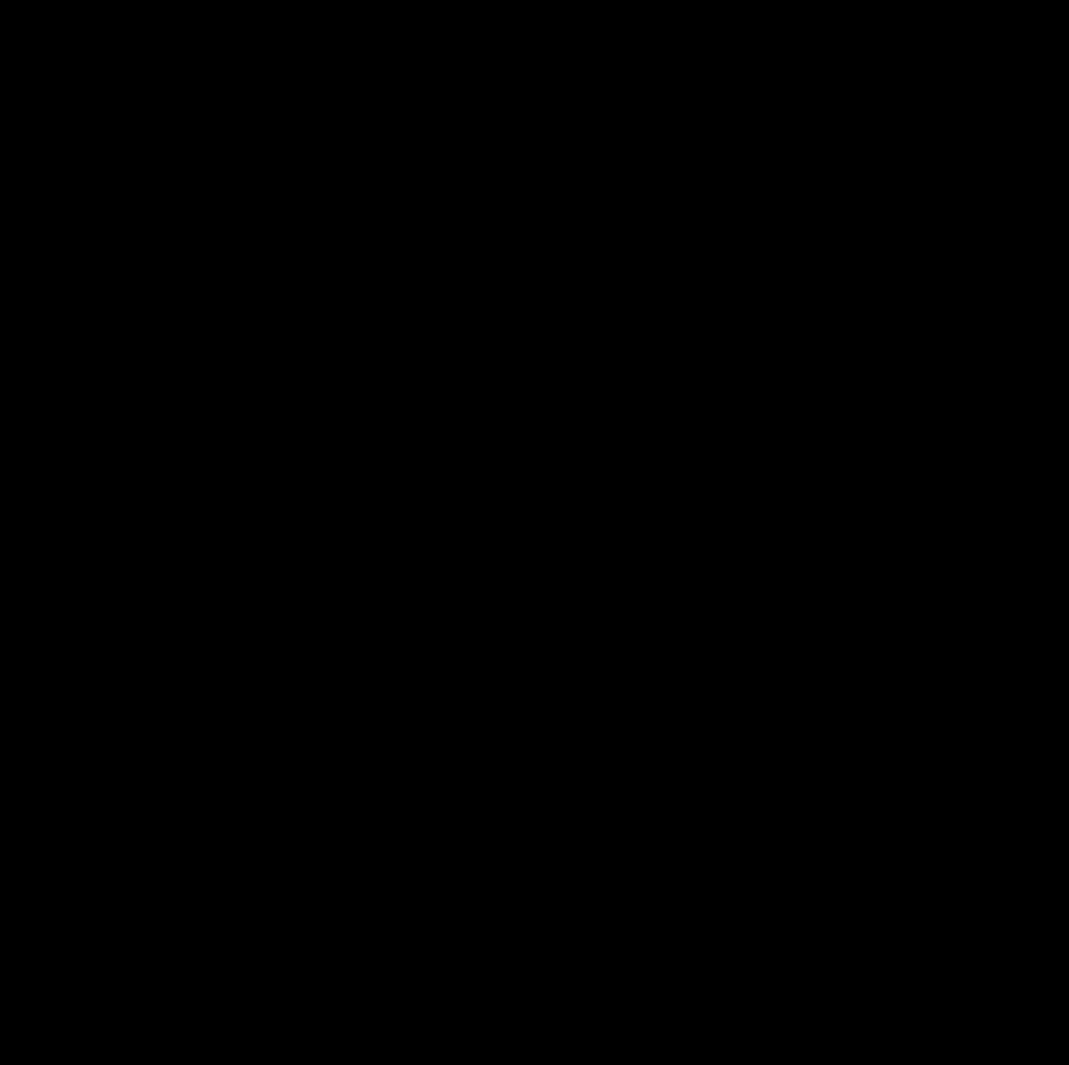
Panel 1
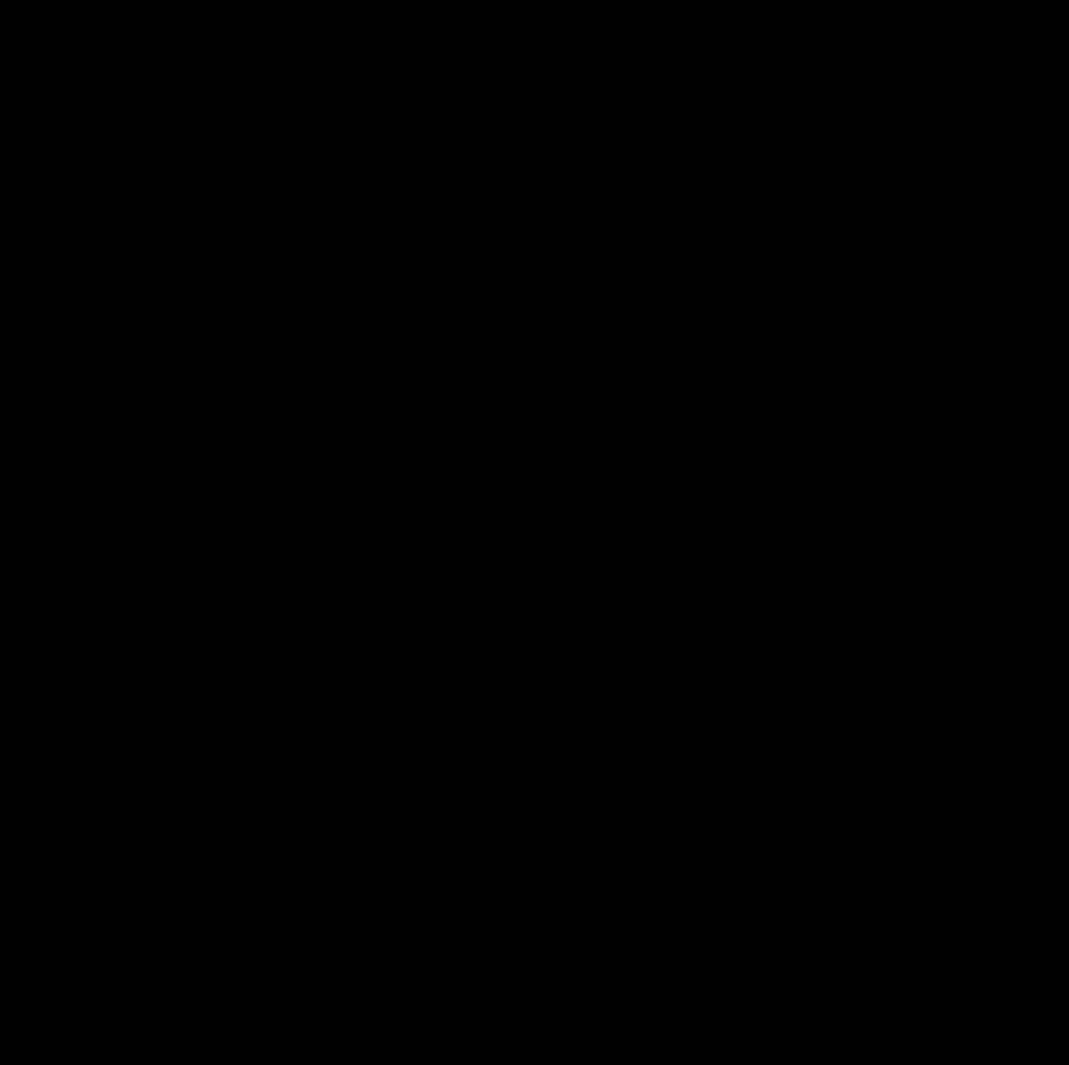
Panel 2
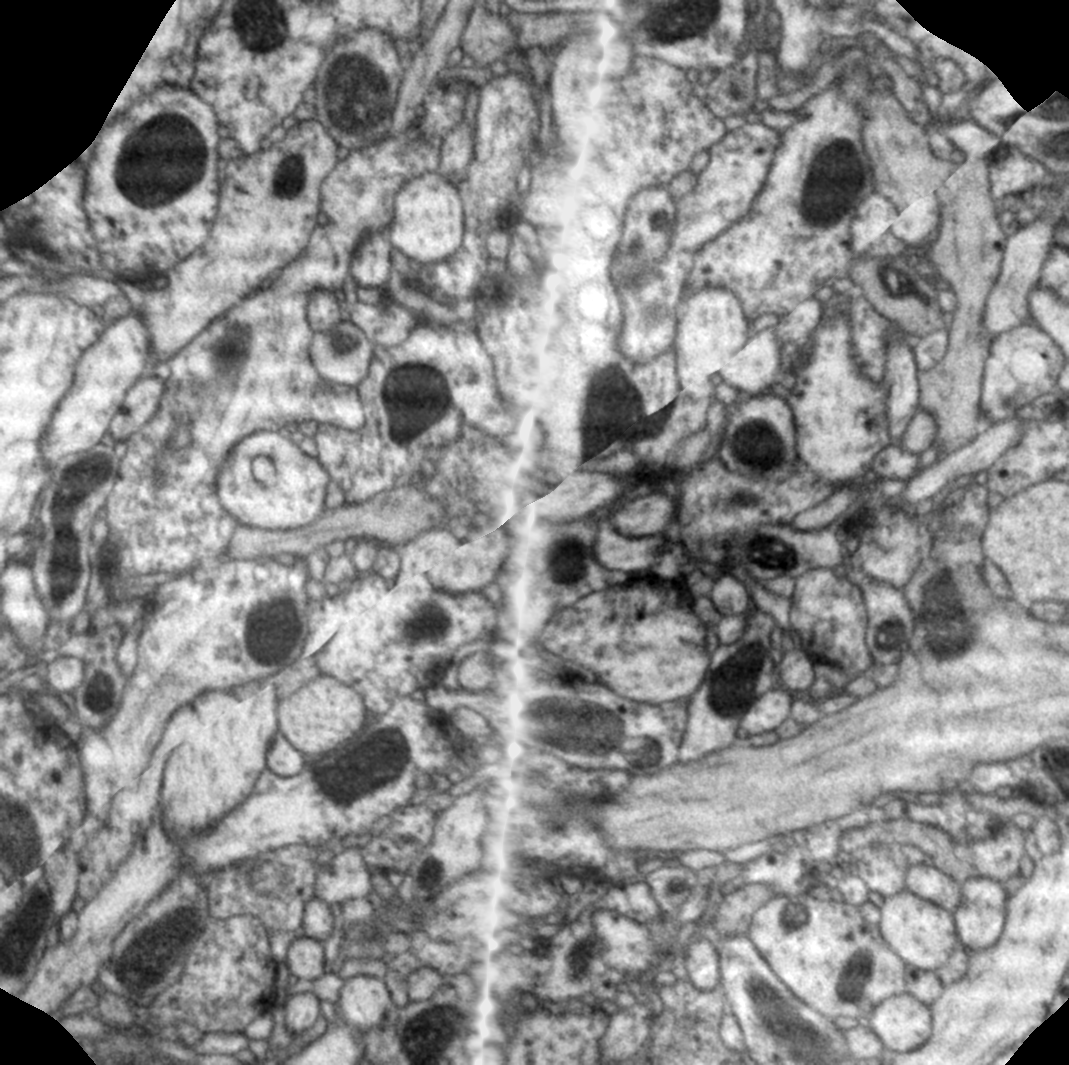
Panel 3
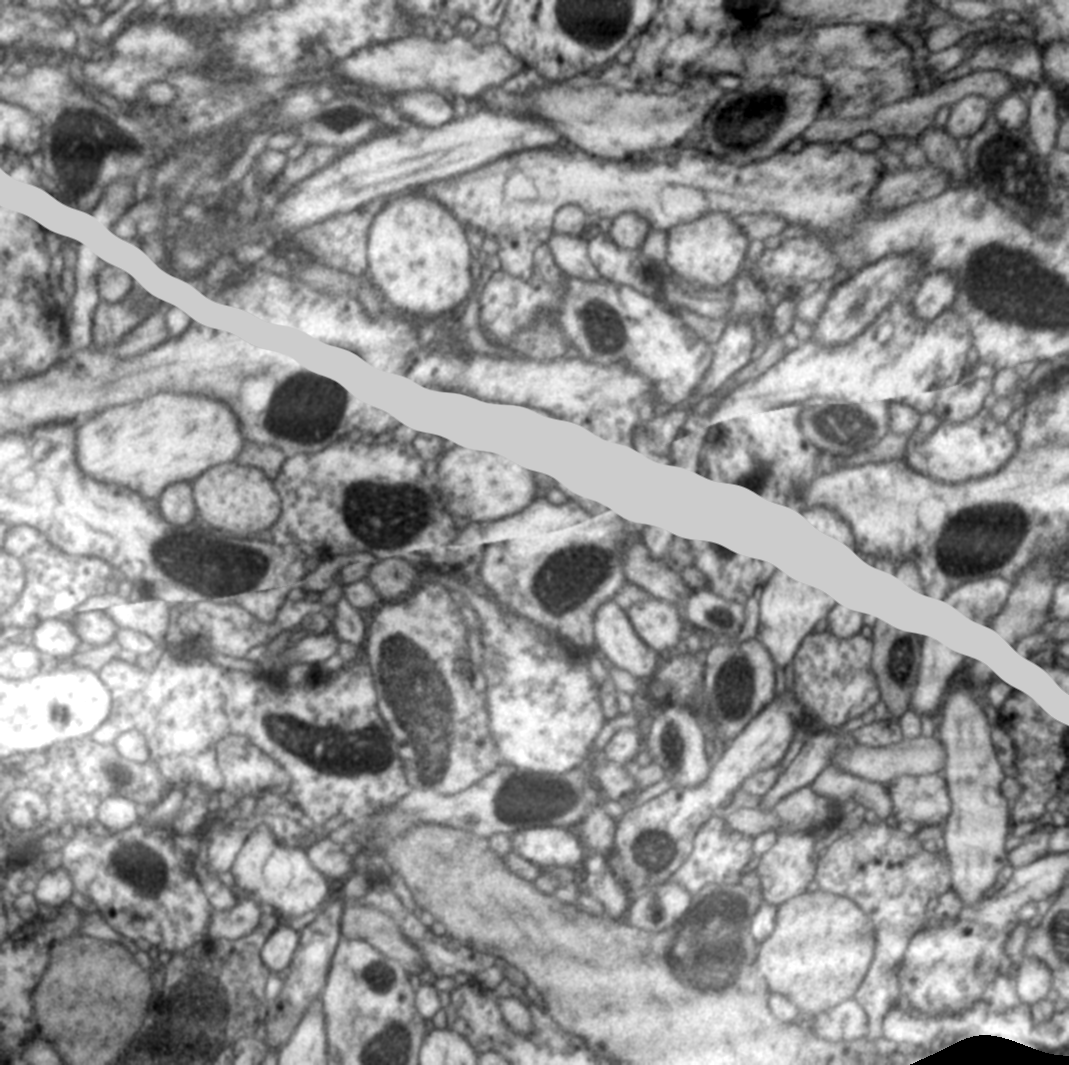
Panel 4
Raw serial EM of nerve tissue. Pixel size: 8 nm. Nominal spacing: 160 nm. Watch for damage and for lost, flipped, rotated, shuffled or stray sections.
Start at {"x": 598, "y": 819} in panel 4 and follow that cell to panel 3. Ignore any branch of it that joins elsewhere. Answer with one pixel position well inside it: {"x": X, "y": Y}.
{"x": 796, "y": 668}

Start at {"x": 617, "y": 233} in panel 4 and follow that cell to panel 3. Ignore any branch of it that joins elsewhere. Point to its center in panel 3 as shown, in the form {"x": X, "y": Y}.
{"x": 371, "y": 267}

